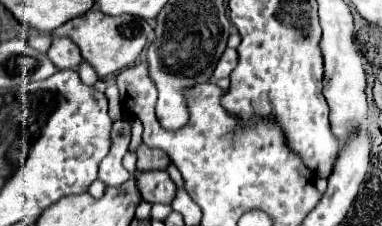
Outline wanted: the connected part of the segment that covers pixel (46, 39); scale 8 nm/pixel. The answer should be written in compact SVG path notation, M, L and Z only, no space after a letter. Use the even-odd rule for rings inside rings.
M40 34L40 36L30 36L28 38L28 42L30 42L30 46L32 48L36 48L36 50L40 50L40 52L48 52L48 46L52 44L52 36L50 34Z

